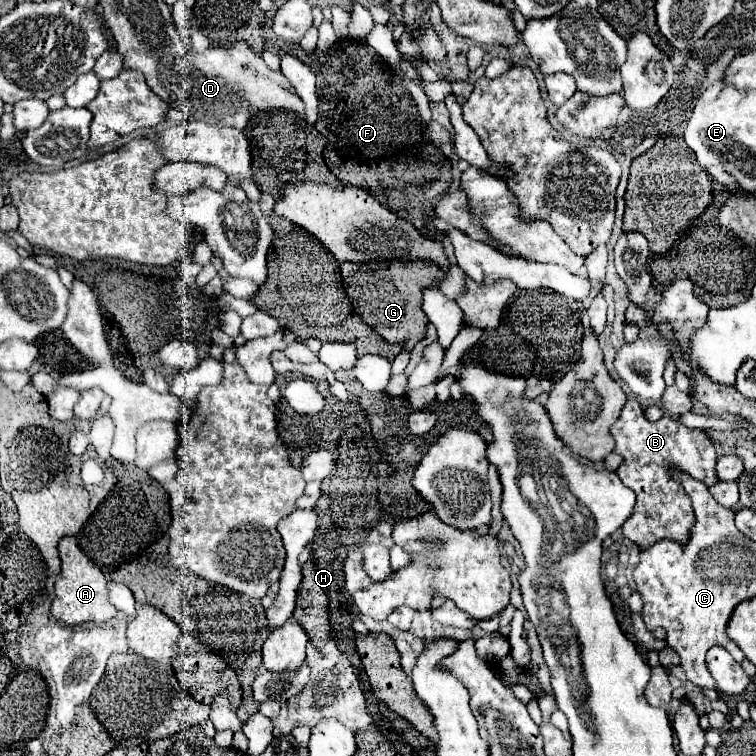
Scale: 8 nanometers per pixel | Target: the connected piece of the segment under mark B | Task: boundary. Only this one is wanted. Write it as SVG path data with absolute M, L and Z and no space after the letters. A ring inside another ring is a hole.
M628 400L624 404L620 418L610 428L610 434L616 440L614 454L624 458L616 474L636 494L634 512L622 526L624 536L638 544L640 550L658 542L658 538L674 538L678 542L686 542L686 534L694 522L692 502L682 486L670 478L668 466L674 464L704 484L716 484L716 452L708 434L698 428L686 428L672 416L662 416L658 422L650 422L644 416L644 408L636 400Z

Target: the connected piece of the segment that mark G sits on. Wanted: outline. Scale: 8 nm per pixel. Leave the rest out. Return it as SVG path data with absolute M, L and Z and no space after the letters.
M368 262L354 264L354 270L342 270L342 290L348 294L352 310L388 344L400 344L402 350L412 348L424 340L428 330L428 318L422 310L422 294L426 288L436 286L444 274L432 262Z

